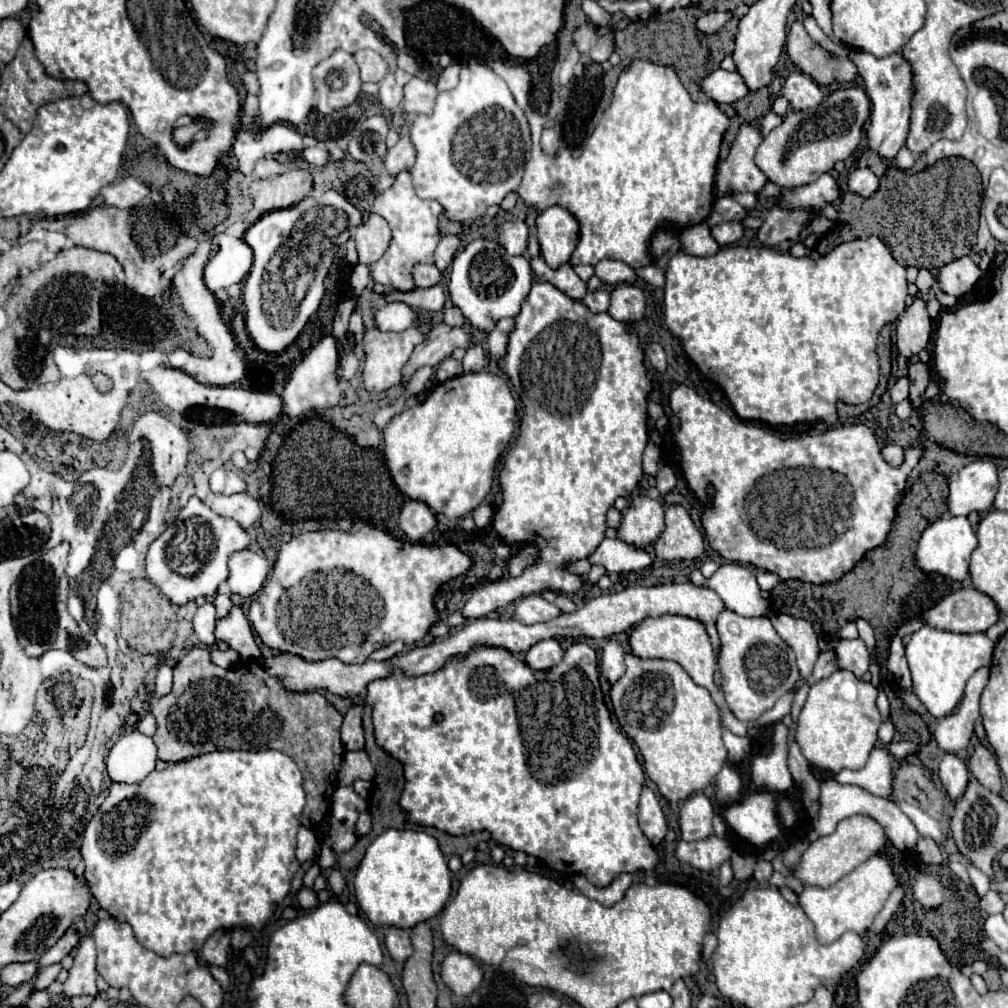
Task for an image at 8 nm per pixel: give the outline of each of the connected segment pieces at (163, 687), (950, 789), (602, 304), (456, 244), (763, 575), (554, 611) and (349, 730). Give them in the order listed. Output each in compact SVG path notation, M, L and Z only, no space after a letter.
M162 665L158 669L158 677L156 677L156 697L170 693L170 689L172 689L172 667Z
M946 753L942 763L940 763L938 777L940 777L948 797L958 801L958 797L962 797L962 793L966 789L966 783L968 783L968 767L954 753Z
M606 289L588 291L588 295L582 299L582 303L584 303L592 313L608 311L608 305L610 305L610 293L608 293Z
M446 235L438 243L438 247L436 247L436 267L440 271L444 271L450 265L450 261L454 259L454 253L460 249L460 243L462 243L462 239L458 235Z
M760 569L756 577L758 577L758 585L760 585L762 591L772 591L774 585L780 581L778 575L774 575L774 573L770 573L770 571L764 571L764 569Z
M534 593L534 595L518 599L516 611L514 611L514 619L520 621L520 623L526 623L526 625L532 625L532 623L550 621L550 619L558 617L560 613L562 611L554 603L542 599L538 593Z
M354 705L342 723L342 743L346 751L358 751L364 747L364 731L362 731L362 707Z

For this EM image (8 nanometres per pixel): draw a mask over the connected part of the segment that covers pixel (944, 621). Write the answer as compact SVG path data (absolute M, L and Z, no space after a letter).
M960 589L950 593L922 615L922 621L940 631L984 633L1000 619L990 597L976 589Z

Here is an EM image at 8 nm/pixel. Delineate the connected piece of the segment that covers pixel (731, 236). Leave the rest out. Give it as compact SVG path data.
M728 221L728 223L720 223L712 229L712 237L722 245L732 245L736 243L740 237L744 235L744 225L740 221Z

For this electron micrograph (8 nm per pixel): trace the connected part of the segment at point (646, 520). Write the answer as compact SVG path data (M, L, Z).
M638 495L630 501L620 527L616 529L616 539L644 549L652 545L658 535L664 531L664 507L658 499L650 499L648 495Z

